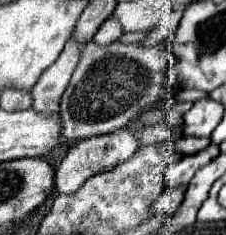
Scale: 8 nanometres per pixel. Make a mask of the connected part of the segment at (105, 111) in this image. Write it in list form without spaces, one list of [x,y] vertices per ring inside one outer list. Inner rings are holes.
[[[88,41],[82,49],[80,63],[60,99],[62,135],[66,139],[86,139],[106,135],[110,131],[128,127],[150,105],[162,101],[170,89],[164,83],[164,75],[170,71],[174,57],[168,43],[144,47],[140,43],[114,41],[110,45],[98,45]]]

